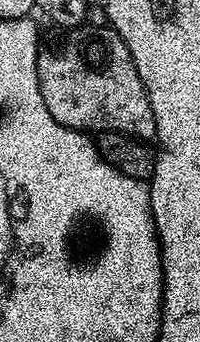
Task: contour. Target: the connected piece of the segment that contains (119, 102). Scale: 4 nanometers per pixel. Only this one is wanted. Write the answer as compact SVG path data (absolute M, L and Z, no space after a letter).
M109 27L90 29L86 33L86 49L78 41L70 41L59 49L43 48L38 55L38 82L40 95L44 95L44 107L52 119L69 129L79 129L87 135L100 133L124 133L139 139L150 139L156 134L156 123L144 83L132 63L132 55L116 30Z

